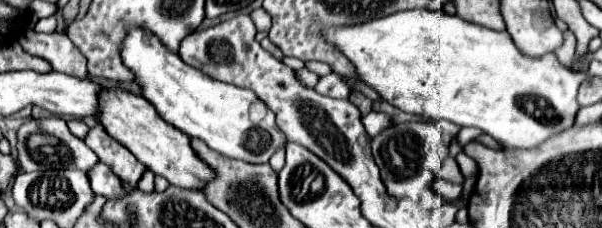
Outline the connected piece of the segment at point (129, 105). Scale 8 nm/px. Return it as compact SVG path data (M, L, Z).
M121 87L103 89L97 107L97 121L115 141L127 147L147 169L151 169L157 175L163 175L175 187L199 189L211 179L211 175L215 175L211 167L205 165L195 155L195 151L189 145L189 137L183 135L179 129L171 127L169 123L163 123L157 111L153 111L151 103L141 99L141 95L133 95Z

